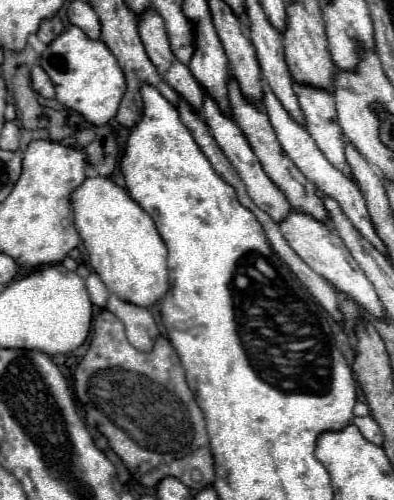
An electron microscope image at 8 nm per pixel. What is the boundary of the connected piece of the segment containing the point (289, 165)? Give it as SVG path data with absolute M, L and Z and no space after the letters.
M230 80L230 84L228 84L228 94L230 94L230 108L232 108L232 114L234 114L232 120L234 120L234 122L240 126L240 130L244 132L248 144L252 146L256 158L260 160L260 164L262 164L264 172L270 176L270 180L286 194L286 198L288 198L288 202L292 204L294 210L304 212L304 214L310 214L310 216L312 216L314 220L318 220L318 222L330 224L330 214L328 214L328 210L326 210L326 206L324 206L324 200L318 196L316 186L314 186L310 180L306 180L306 176L296 168L296 164L294 164L290 158L286 158L284 150L280 148L280 144L278 144L278 140L276 140L274 128L272 128L266 112L260 110L258 106L254 106L254 104L250 104L250 102L242 96L236 80Z

